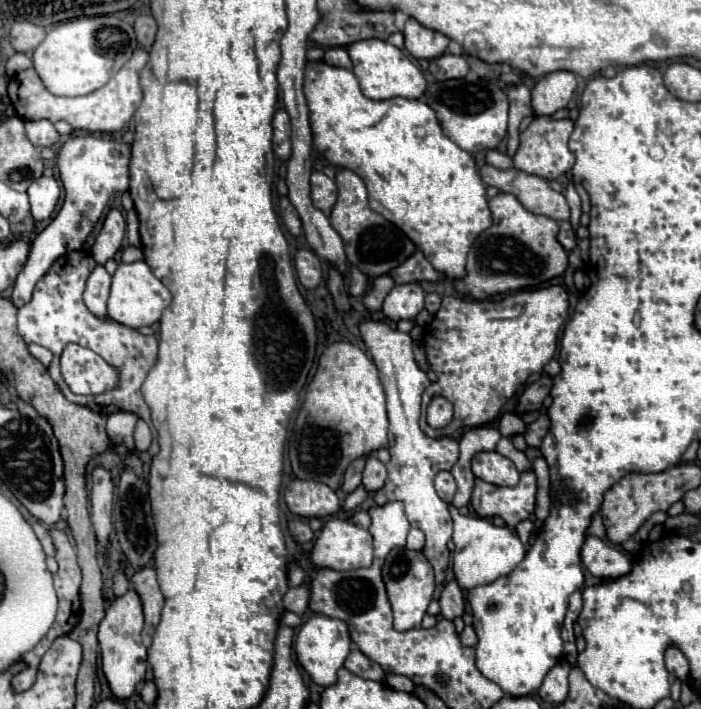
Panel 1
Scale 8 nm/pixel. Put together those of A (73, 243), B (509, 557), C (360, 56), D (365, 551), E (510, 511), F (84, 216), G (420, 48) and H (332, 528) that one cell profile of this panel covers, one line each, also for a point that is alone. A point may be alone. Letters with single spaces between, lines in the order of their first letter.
A F
B
C
D H
E
G

